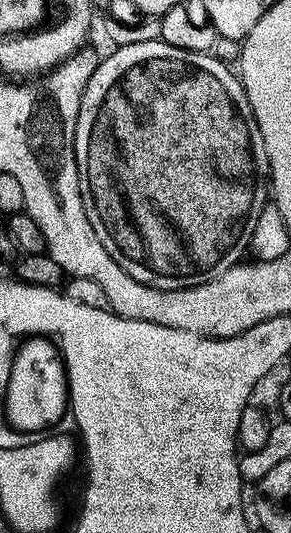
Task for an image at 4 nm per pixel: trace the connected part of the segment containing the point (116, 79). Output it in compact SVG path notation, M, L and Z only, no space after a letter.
M164 41L120 46L113 51L111 58L97 63L92 80L84 92L82 111L78 117L76 128L76 160L80 172L80 192L84 200L84 208L88 212L88 220L92 220L92 228L96 228L96 236L100 236L100 244L108 248L108 256L128 272L140 284L151 286L157 290L187 290L200 284L208 284L224 272L239 265L242 257L247 257L252 240L252 232L256 232L256 224L260 224L260 216L272 198L270 180L270 161L264 144L264 136L260 132L260 124L256 124L256 116L252 112L252 104L248 104L246 89L242 86L241 77L234 74L227 63L210 54L193 54L170 46Z

